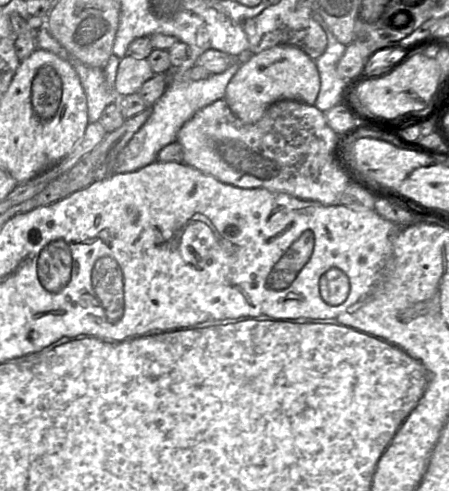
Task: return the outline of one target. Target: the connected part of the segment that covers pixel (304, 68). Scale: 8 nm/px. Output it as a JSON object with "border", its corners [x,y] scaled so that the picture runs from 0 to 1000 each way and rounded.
{"border":[[[624,90],[563,110],[535,132],[532,143],[506,173],[499,202],[517,230],[546,253],[566,253],[581,242],[595,220],[608,210],[633,204],[664,204],[699,214],[713,183],[713,157],[702,122],[673,100],[655,92]]]}

